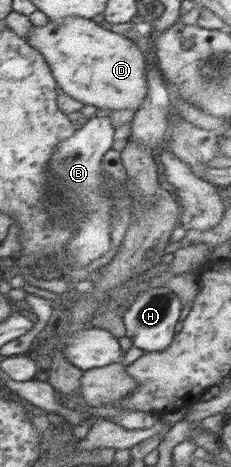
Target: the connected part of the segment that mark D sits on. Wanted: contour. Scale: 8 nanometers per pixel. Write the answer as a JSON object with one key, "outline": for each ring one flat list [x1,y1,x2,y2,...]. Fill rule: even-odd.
{"outline":[[82,17,64,19,63,23,50,21,44,26,32,27,24,39,45,58,58,89,73,100,78,100,83,105,92,105,98,108,100,113,122,109,132,110,135,113,144,104,148,94,145,57,134,40,131,41,125,35,111,31,107,25,102,26,92,19]]}

